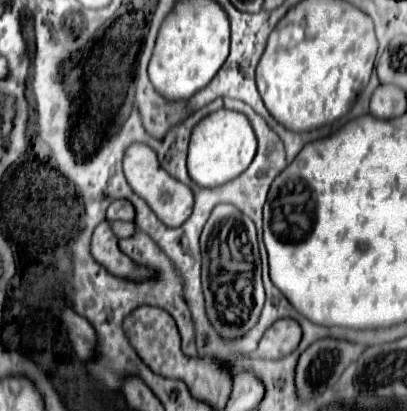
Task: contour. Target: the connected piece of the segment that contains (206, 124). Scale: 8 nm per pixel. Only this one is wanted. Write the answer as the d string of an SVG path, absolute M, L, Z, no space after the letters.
M218 110L200 120L190 138L188 148L188 174L200 188L222 186L240 176L256 154L256 136L248 118L234 110Z

